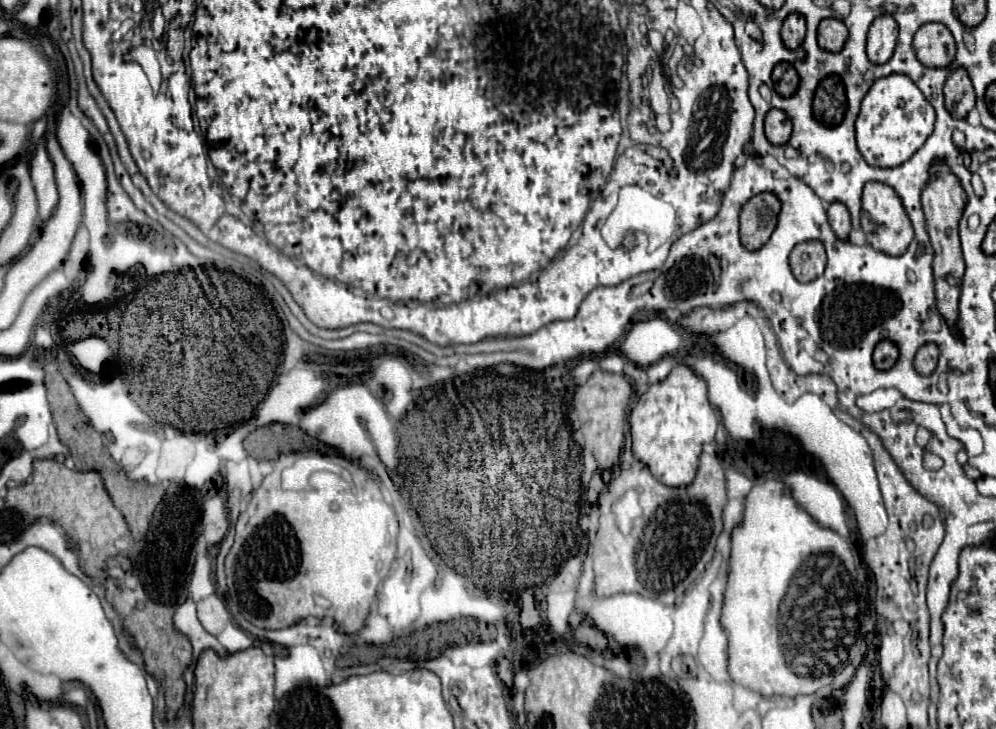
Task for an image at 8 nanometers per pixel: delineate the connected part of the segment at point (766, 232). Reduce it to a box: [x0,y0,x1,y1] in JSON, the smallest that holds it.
[741,192,781,250]

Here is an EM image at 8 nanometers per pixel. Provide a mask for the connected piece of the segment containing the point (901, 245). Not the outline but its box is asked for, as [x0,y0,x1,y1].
[861,182,913,256]

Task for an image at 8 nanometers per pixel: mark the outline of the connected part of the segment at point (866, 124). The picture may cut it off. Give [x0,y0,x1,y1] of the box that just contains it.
[857,74,935,168]

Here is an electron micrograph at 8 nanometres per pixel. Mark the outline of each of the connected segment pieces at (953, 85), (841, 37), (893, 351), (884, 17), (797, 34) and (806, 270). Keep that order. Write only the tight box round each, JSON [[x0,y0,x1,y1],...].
[[945,68,975,118],[819,18,847,52],[873,340,899,370],[867,14,897,64],[781,12,805,50],[789,240,827,282]]

